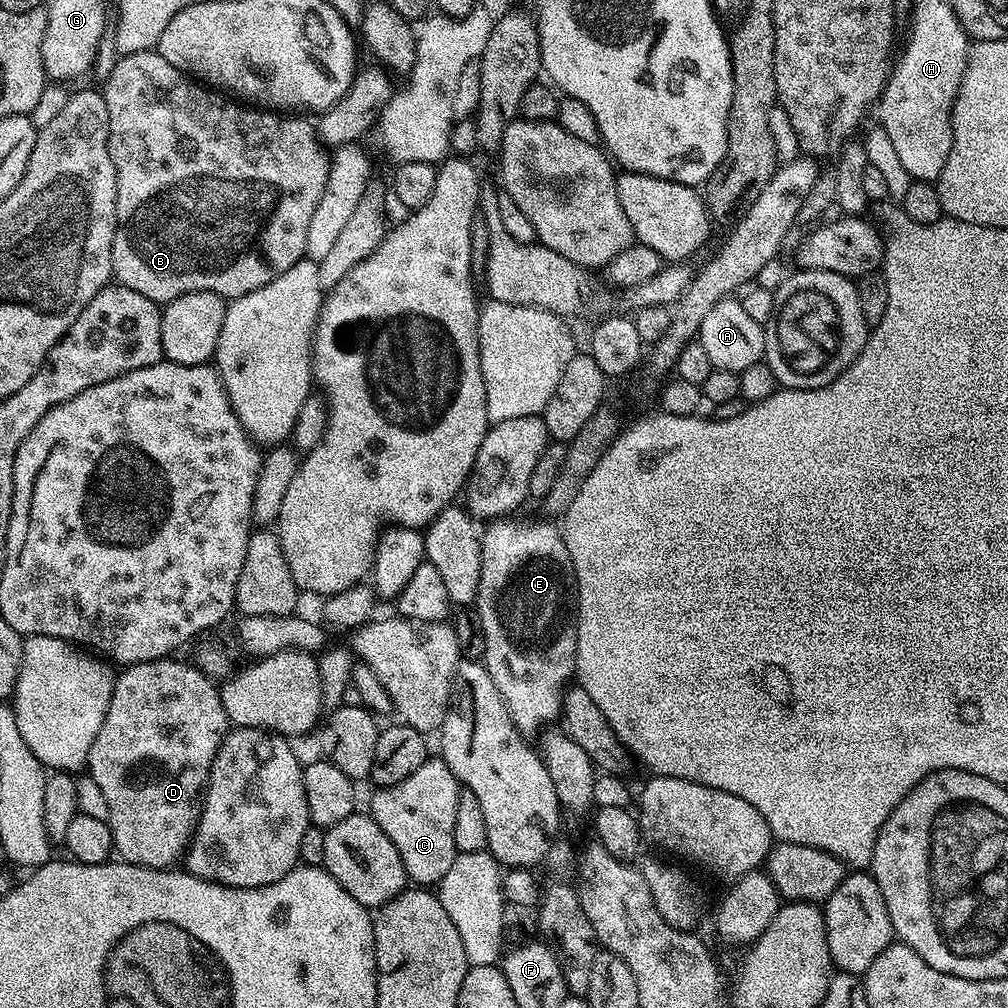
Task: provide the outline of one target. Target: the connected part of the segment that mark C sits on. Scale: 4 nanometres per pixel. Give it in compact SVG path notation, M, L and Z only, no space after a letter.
M429 758L410 774L410 778L402 778L389 788L376 788L372 796L372 809L370 815L378 826L394 842L394 850L398 850L398 858L402 858L402 866L406 870L409 881L416 886L436 886L440 879L450 870L456 857L456 847L454 846L454 813L458 810L458 794L462 785L457 780L456 775L446 766L443 758Z

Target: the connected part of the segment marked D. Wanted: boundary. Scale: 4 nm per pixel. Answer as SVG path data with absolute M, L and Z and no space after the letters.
M180 658L151 660L130 664L115 677L116 685L110 698L110 710L94 746L90 746L87 775L98 782L110 806L107 820L112 831L112 846L121 861L143 868L168 870L188 851L196 827L208 775L220 744L230 731L228 715L222 706L220 689L205 676L195 663L183 664Z

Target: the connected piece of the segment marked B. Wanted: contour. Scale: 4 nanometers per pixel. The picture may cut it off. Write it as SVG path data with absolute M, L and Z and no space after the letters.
M156 50L126 54L120 56L117 61L108 72L108 81L102 85L106 114L110 118L108 149L116 171L116 233L112 247L112 274L115 283L121 288L134 290L161 306L182 294L198 290L213 292L231 302L266 286L266 282L274 282L274 278L286 274L290 266L305 259L310 218L313 217L323 191L326 190L327 176L332 168L329 153L325 145L320 143L313 121L311 124L308 120L299 120L301 117L296 114L277 114L275 111L245 106L235 99L227 100L227 95L180 72L166 62Z

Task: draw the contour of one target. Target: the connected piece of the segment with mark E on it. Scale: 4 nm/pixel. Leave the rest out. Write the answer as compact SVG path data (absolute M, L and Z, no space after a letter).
M516 518L491 521L480 536L482 570L474 610L482 618L482 631L486 633L484 669L494 678L514 726L525 738L532 738L547 729L551 720L561 719L564 689L576 671L576 575L561 529L555 528L551 519L512 519Z

